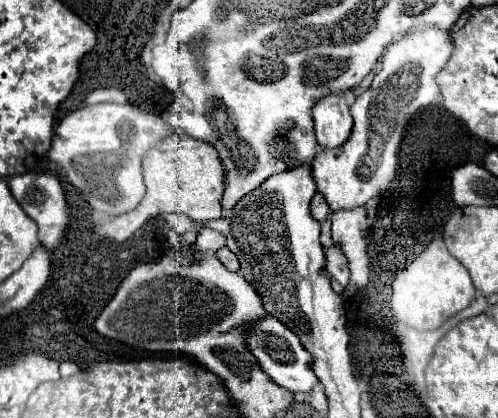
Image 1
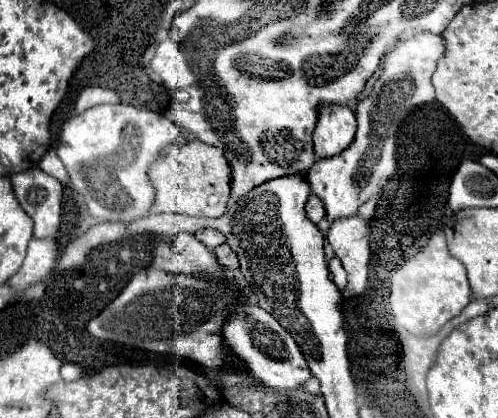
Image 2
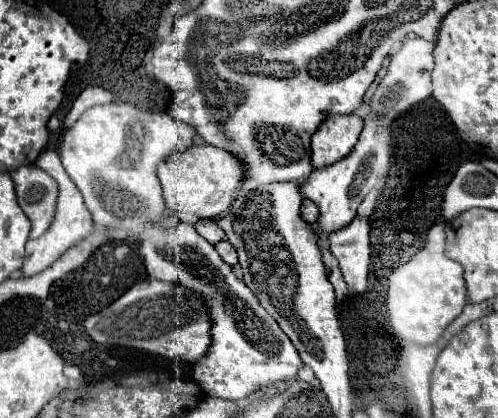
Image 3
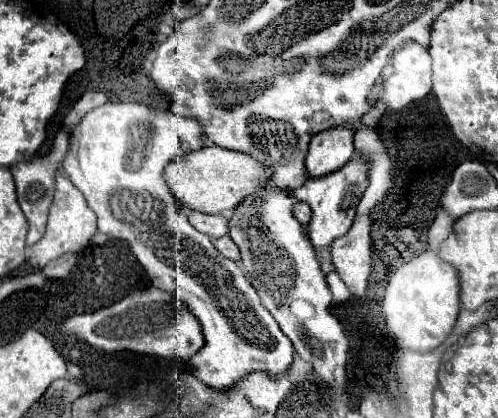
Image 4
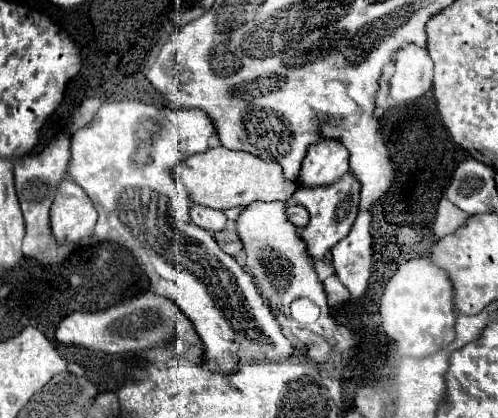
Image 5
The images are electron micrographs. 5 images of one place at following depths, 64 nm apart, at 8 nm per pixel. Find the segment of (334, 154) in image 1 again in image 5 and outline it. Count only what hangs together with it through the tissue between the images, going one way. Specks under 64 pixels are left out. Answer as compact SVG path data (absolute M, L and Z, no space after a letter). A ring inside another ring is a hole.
M408 44L396 54L396 72L390 80L390 98L394 102L408 102L424 96L432 88L432 58L426 48ZM346 172L340 180L336 180L336 184L328 188L304 188L304 186L296 188L296 192L290 198L290 204L300 204L308 212L312 212L308 226L300 228L300 236L308 244L308 252L314 260L322 258L336 242L348 236L358 214L358 198L360 198L360 182L350 172Z

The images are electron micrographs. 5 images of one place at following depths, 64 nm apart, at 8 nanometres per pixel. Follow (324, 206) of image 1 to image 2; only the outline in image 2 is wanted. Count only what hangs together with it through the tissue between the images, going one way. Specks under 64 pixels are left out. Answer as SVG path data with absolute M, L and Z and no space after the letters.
M310 196L310 198L308 198L306 214L308 214L308 218L310 218L314 224L318 224L318 222L324 218L324 204L320 204L320 198L318 198L318 196Z

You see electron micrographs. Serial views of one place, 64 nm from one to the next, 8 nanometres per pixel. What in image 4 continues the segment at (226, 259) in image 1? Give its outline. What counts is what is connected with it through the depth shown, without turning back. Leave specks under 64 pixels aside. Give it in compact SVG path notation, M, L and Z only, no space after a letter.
M222 236L222 238L214 240L214 246L216 246L216 248L220 250L220 254L226 256L228 260L234 260L234 262L240 260L240 252L238 252L236 244L230 240L230 236Z

